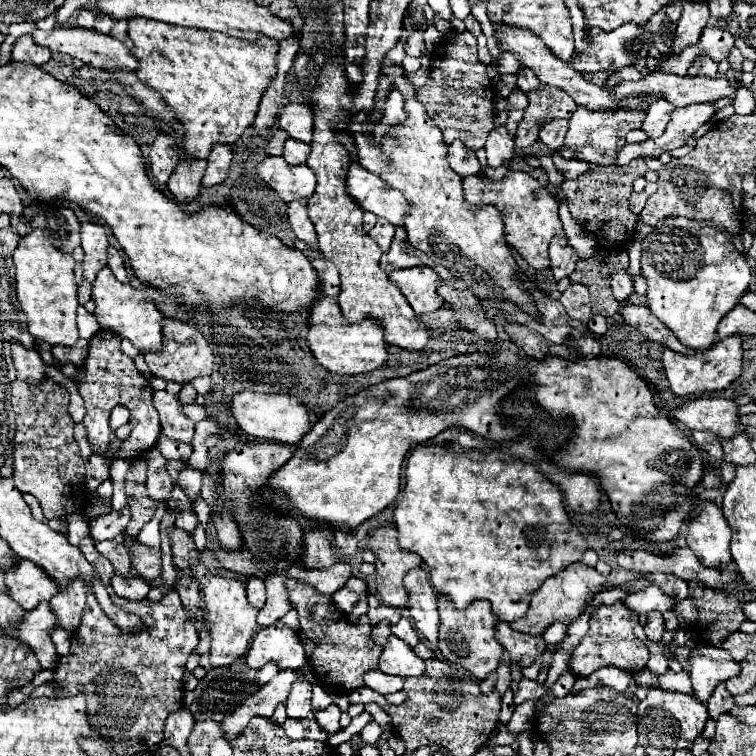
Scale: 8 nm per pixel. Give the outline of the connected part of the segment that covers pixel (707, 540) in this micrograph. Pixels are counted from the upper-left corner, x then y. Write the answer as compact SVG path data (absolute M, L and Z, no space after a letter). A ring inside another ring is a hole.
M703 503L703 507L695 511L695 517L689 519L689 531L685 539L687 547L693 549L695 557L705 567L731 563L731 527L727 527L721 509L715 503Z

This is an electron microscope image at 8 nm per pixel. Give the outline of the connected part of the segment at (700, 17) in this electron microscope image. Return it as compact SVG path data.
M687 3L687 7L683 7L683 15L681 15L677 31L675 31L675 41L669 49L669 53L663 55L663 59L679 55L687 47L695 45L701 37L701 31L705 29L707 19L709 19L707 3Z

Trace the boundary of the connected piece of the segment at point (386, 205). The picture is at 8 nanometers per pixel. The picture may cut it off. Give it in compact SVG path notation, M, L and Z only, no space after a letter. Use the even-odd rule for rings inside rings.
M351 163L345 179L347 195L355 199L355 203L363 211L371 211L377 217L387 219L391 225L403 225L403 213L407 211L407 203L399 191L391 191L383 179L371 175L359 163Z

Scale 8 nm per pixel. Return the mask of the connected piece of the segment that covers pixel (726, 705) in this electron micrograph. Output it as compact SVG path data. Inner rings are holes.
M719 683L719 687L715 689L713 697L707 701L707 709L709 709L709 719L707 719L707 725L705 725L705 731L703 731L703 737L713 737L715 735L715 723L719 719L719 715L723 713L729 713L731 709L735 707L733 703L733 695L727 693L725 685Z

